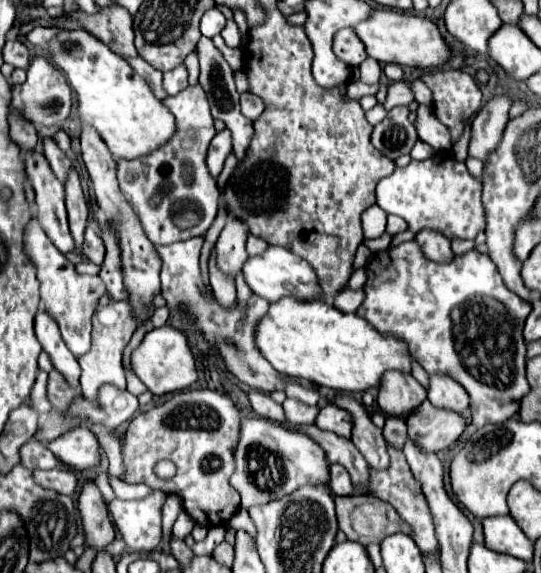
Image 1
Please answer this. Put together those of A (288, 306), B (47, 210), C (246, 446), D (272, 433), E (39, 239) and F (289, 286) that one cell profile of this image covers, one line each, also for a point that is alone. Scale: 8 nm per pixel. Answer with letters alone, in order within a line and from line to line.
A
B
C D
E
F

